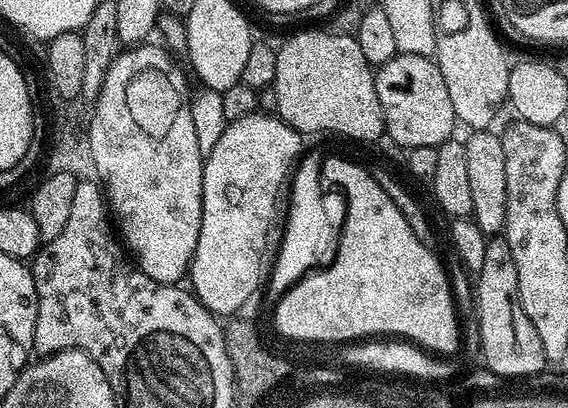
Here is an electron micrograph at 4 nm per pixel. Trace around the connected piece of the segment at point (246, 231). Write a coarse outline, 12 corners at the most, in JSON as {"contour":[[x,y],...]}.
{"contour":[[227,124],[204,160],[187,278],[232,317],[265,286],[301,132]]}

